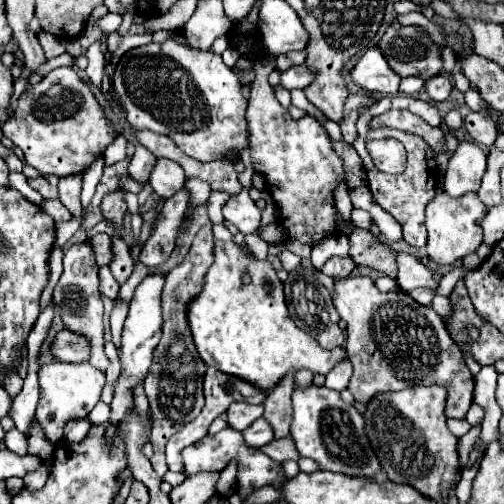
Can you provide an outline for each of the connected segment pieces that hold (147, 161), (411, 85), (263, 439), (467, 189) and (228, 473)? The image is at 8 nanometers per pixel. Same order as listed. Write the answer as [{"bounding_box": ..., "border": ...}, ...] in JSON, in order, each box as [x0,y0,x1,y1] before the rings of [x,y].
[{"bounding_box":[128,145,156,183],"border":[[[136,145],[136,153],[132,155],[132,161],[128,167],[128,177],[132,177],[136,183],[148,181],[154,163],[156,163],[156,157],[148,149],[142,149],[142,145]]]},{"bounding_box":[400,77,424,95],"border":[[[408,77],[408,79],[402,79],[402,83],[400,83],[400,93],[414,95],[414,93],[418,93],[422,87],[424,87],[424,81],[414,79],[414,77]]]},{"bounding_box":[242,419,274,447],"border":[[[256,419],[248,429],[242,431],[246,443],[250,447],[264,447],[268,445],[272,439],[274,439],[274,431],[272,431],[272,425],[266,421],[266,419]]]},{"bounding_box":[444,141,486,197],"border":[[[462,141],[448,163],[448,171],[444,175],[444,191],[450,197],[476,193],[480,189],[484,173],[486,173],[484,151],[472,141]]]},{"bounding_box":[216,461,238,497],"border":[[[231,461],[230,464],[220,474],[220,479],[216,485],[216,490],[219,494],[229,497],[232,494],[236,483],[236,473],[238,467],[235,461]]]}]

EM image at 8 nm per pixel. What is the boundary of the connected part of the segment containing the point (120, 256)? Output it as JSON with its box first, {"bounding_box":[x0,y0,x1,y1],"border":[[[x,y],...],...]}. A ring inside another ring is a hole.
{"bounding_box":[110,237,134,285],"border":[[[116,237],[112,241],[112,251],[114,251],[114,261],[110,265],[110,271],[112,271],[114,279],[122,285],[132,275],[132,269],[134,269],[130,249],[126,247],[126,243],[120,237]]]}

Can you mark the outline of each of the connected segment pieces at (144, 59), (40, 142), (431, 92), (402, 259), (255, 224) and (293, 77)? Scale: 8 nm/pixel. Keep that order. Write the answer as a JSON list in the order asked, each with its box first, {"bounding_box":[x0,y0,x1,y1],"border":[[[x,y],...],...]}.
[{"bounding_box":[114,39,246,163],"border":[[[166,39],[164,45],[144,45],[126,53],[114,71],[114,93],[122,99],[126,109],[126,119],[136,129],[150,129],[154,133],[170,137],[186,155],[200,163],[216,161],[228,153],[242,153],[246,149],[246,97],[242,95],[242,85],[238,75],[224,65],[222,57],[210,51],[186,49],[174,39]]]},{"bounding_box":[2,71,116,177],"border":[[[50,71],[40,83],[30,85],[20,95],[14,117],[8,119],[2,133],[22,149],[30,167],[40,175],[56,177],[84,173],[96,155],[116,139],[102,107],[76,71]]]},{"bounding_box":[426,75,452,101],"border":[[[436,75],[436,77],[430,77],[426,81],[426,93],[430,97],[430,101],[446,101],[448,95],[452,91],[452,79],[450,75]]]},{"bounding_box":[396,251,438,293],"border":[[[402,251],[396,253],[396,259],[398,259],[398,283],[406,293],[416,287],[428,287],[428,289],[436,291],[438,281],[418,259],[414,259],[412,255],[402,253]]]},{"bounding_box":[222,191,260,235],"border":[[[240,191],[238,195],[234,195],[222,209],[224,219],[232,225],[238,227],[240,233],[248,235],[258,231],[260,227],[260,209],[254,205],[254,201],[250,199],[250,195],[246,191]]]},{"bounding_box":[282,65,314,89],"border":[[[294,65],[282,73],[282,85],[286,89],[304,89],[314,81],[314,71],[308,65]]]}]

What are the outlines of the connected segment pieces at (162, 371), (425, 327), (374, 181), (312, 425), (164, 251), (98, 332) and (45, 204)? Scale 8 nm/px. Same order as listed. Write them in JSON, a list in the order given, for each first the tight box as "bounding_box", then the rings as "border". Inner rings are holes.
[{"bounding_box":[144,223,214,477],"border":[[[208,223],[196,233],[184,261],[178,267],[170,269],[166,275],[166,285],[162,293],[162,313],[164,313],[162,339],[160,345],[156,347],[152,369],[148,371],[148,377],[144,381],[144,391],[150,401],[150,415],[154,421],[152,435],[150,435],[154,457],[150,459],[150,463],[158,473],[158,477],[162,477],[168,471],[166,457],[164,457],[164,447],[168,439],[174,433],[178,433],[188,421],[196,419],[204,407],[202,379],[206,373],[206,365],[204,361],[200,361],[200,355],[196,353],[196,345],[188,329],[186,313],[188,313],[188,301],[192,301],[192,297],[196,297],[196,293],[200,293],[200,289],[204,287],[204,275],[208,273],[212,261],[214,261],[214,235],[212,235],[212,223]]]},{"bounding_box":[334,275,474,417],"border":[[[360,275],[336,281],[334,307],[348,323],[346,353],[354,367],[348,389],[358,403],[366,405],[380,393],[438,383],[448,389],[448,417],[466,417],[472,405],[474,375],[466,367],[462,351],[450,337],[444,321],[432,307],[416,303],[404,291],[382,293],[370,277]]]},{"bounding_box":[352,112,438,247],"border":[[[365,112],[358,117],[356,125],[358,125],[358,137],[356,141],[352,143],[352,147],[358,151],[358,155],[362,157],[364,161],[364,167],[368,171],[368,187],[376,199],[376,203],[386,211],[390,213],[400,225],[402,225],[402,231],[404,231],[404,241],[412,247],[424,247],[426,245],[426,229],[424,229],[424,207],[428,201],[432,201],[432,197],[436,195],[434,193],[434,187],[436,187],[436,175],[438,175],[438,165],[434,161],[434,155],[430,151],[430,147],[416,135],[410,135],[410,133],[402,133],[402,131],[396,131],[396,129],[370,129],[370,113]],[[391,137],[400,141],[404,147],[406,147],[406,153],[408,153],[408,163],[406,163],[406,169],[402,175],[386,175],[382,171],[376,169],[376,165],[372,163],[370,155],[368,155],[368,149],[366,149],[366,142],[368,139],[384,139]]]},{"bounding_box":[290,385,380,477],"border":[[[310,385],[308,389],[294,391],[292,405],[294,419],[290,435],[302,457],[314,459],[322,471],[334,471],[352,477],[374,477],[380,471],[378,457],[370,447],[368,435],[364,433],[362,415],[350,405],[344,405],[340,393]]]},{"bounding_box":[140,189,188,269],"border":[[[184,189],[178,191],[176,195],[172,195],[172,199],[164,201],[164,207],[160,209],[156,227],[154,227],[150,239],[142,245],[140,261],[146,267],[158,269],[172,255],[172,251],[176,247],[178,225],[182,223],[186,205],[188,205],[188,193]]]},{"bounding_box":[54,241,108,371],"border":[[[88,241],[72,245],[64,255],[64,273],[54,289],[54,301],[60,301],[60,315],[66,329],[80,333],[92,341],[90,365],[106,371],[108,359],[104,355],[104,327],[102,327],[102,299],[98,291],[98,265],[92,257],[92,247]]]},{"bounding_box":[40,199,72,223],"border":[[[44,199],[40,207],[42,207],[56,223],[58,223],[58,221],[70,221],[70,219],[72,219],[72,213],[60,203],[60,199]]]}]

